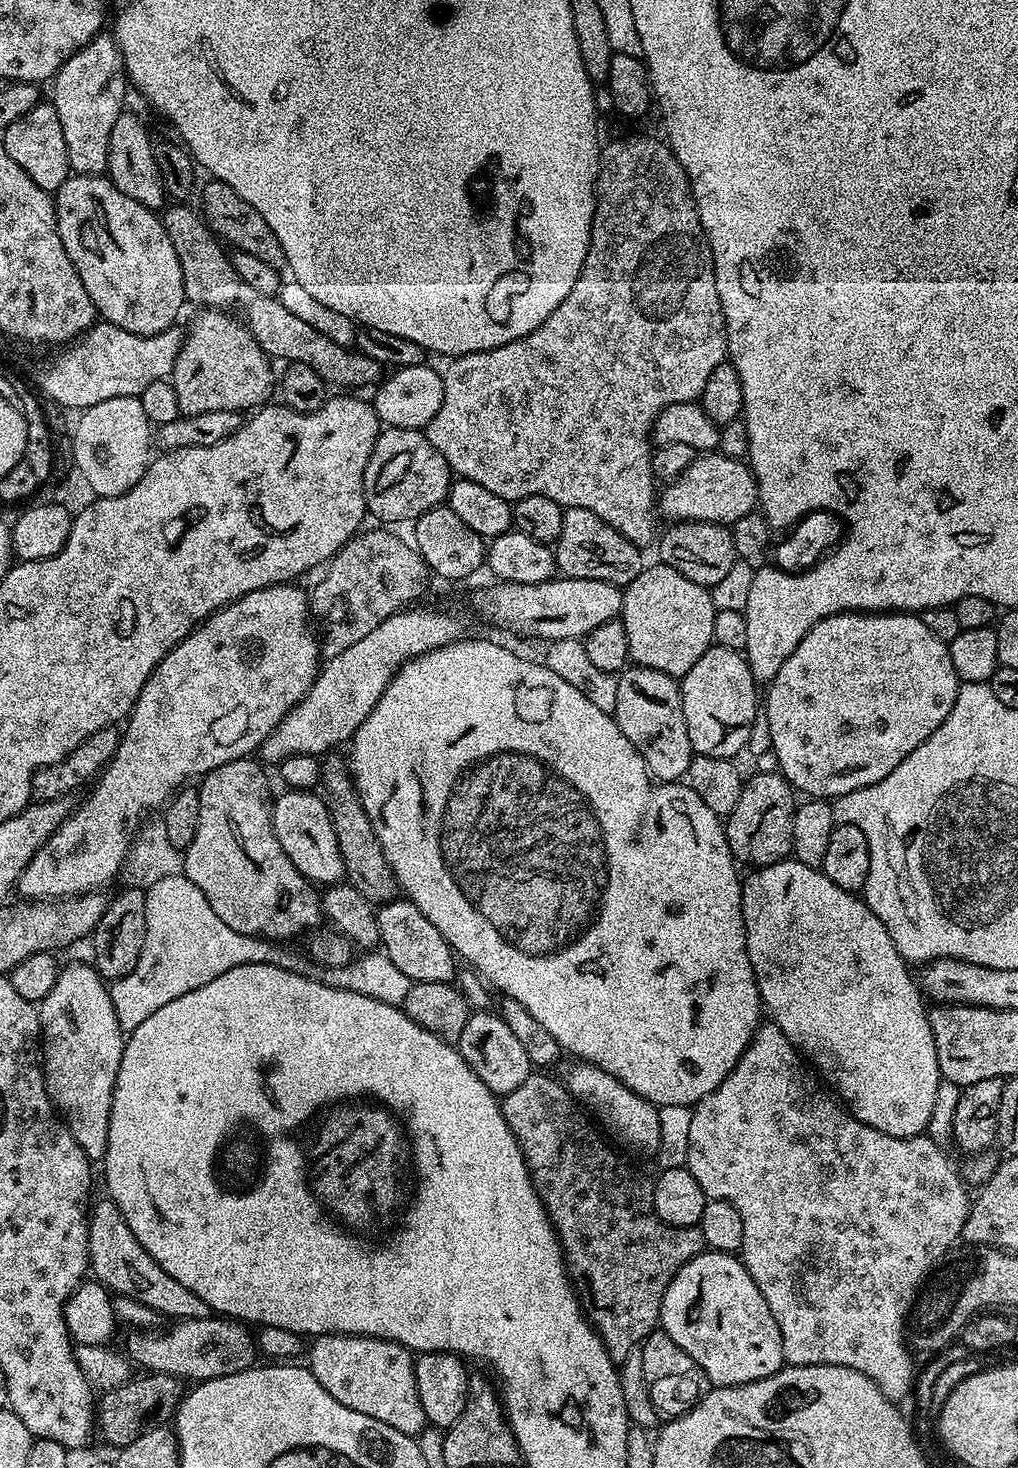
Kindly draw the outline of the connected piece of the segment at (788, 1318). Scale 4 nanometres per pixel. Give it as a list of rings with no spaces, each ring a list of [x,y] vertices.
[[[761,1023],[754,1038],[746,1046],[742,1058],[738,1058],[734,1070],[725,1078],[722,1086],[718,1086],[718,1090],[702,1098],[692,1108],[690,1146],[686,1166],[690,1174],[698,1178],[698,1186],[702,1186],[709,1200],[730,1202],[734,1210],[742,1214],[742,1246],[739,1255],[744,1261],[744,1268],[750,1274],[750,1278],[754,1278],[754,1286],[762,1290],[762,1298],[766,1298],[766,1306],[770,1306],[770,1314],[774,1314],[774,1322],[778,1322],[785,1361],[789,1365],[829,1364],[858,1370],[858,1374],[866,1374],[870,1377],[882,1390],[882,1394],[886,1394],[888,1400],[900,1402],[900,1399],[912,1388],[911,1354],[913,1353],[906,1343],[906,1321],[917,1303],[918,1293],[933,1275],[934,1269],[953,1251],[952,1243],[956,1239],[959,1241],[964,1235],[964,1223],[970,1207],[970,1192],[968,1196],[969,1189],[957,1165],[955,1168],[948,1161],[948,1156],[944,1153],[945,1149],[931,1136],[921,1134],[898,1138],[890,1134],[882,1134],[882,1130],[874,1130],[874,1126],[866,1126],[853,1116],[847,1107],[842,1106],[839,1099],[833,1098],[823,1087],[820,1089],[808,1077],[809,1069],[806,1064],[804,1069],[803,1063],[805,1064],[805,1061],[801,1053],[796,1051],[790,1038],[786,1038],[786,1034],[782,1034],[782,1030],[778,1030],[776,1024]]]

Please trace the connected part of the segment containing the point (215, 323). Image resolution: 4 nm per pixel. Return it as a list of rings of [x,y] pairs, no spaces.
[[[219,310],[197,313],[192,325],[186,328],[184,345],[170,377],[174,394],[178,394],[180,414],[193,416],[210,410],[234,410],[244,414],[267,405],[274,396],[274,364],[252,337],[244,321]]]

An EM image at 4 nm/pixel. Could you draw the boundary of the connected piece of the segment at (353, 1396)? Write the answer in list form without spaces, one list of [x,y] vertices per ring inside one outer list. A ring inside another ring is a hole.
[[[332,1332],[311,1341],[306,1366],[330,1398],[338,1398],[342,1406],[350,1406],[350,1410],[358,1410],[358,1414],[366,1414],[366,1418],[386,1422],[386,1426],[394,1426],[394,1430],[413,1438],[419,1437],[419,1432],[428,1424],[418,1398],[416,1361],[413,1353],[398,1342]]]

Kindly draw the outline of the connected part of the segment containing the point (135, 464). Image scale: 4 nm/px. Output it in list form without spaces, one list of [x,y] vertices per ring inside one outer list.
[[[120,395],[85,409],[74,430],[72,450],[83,476],[83,483],[97,497],[118,497],[141,480],[152,460],[150,431],[152,425],[137,396]]]

